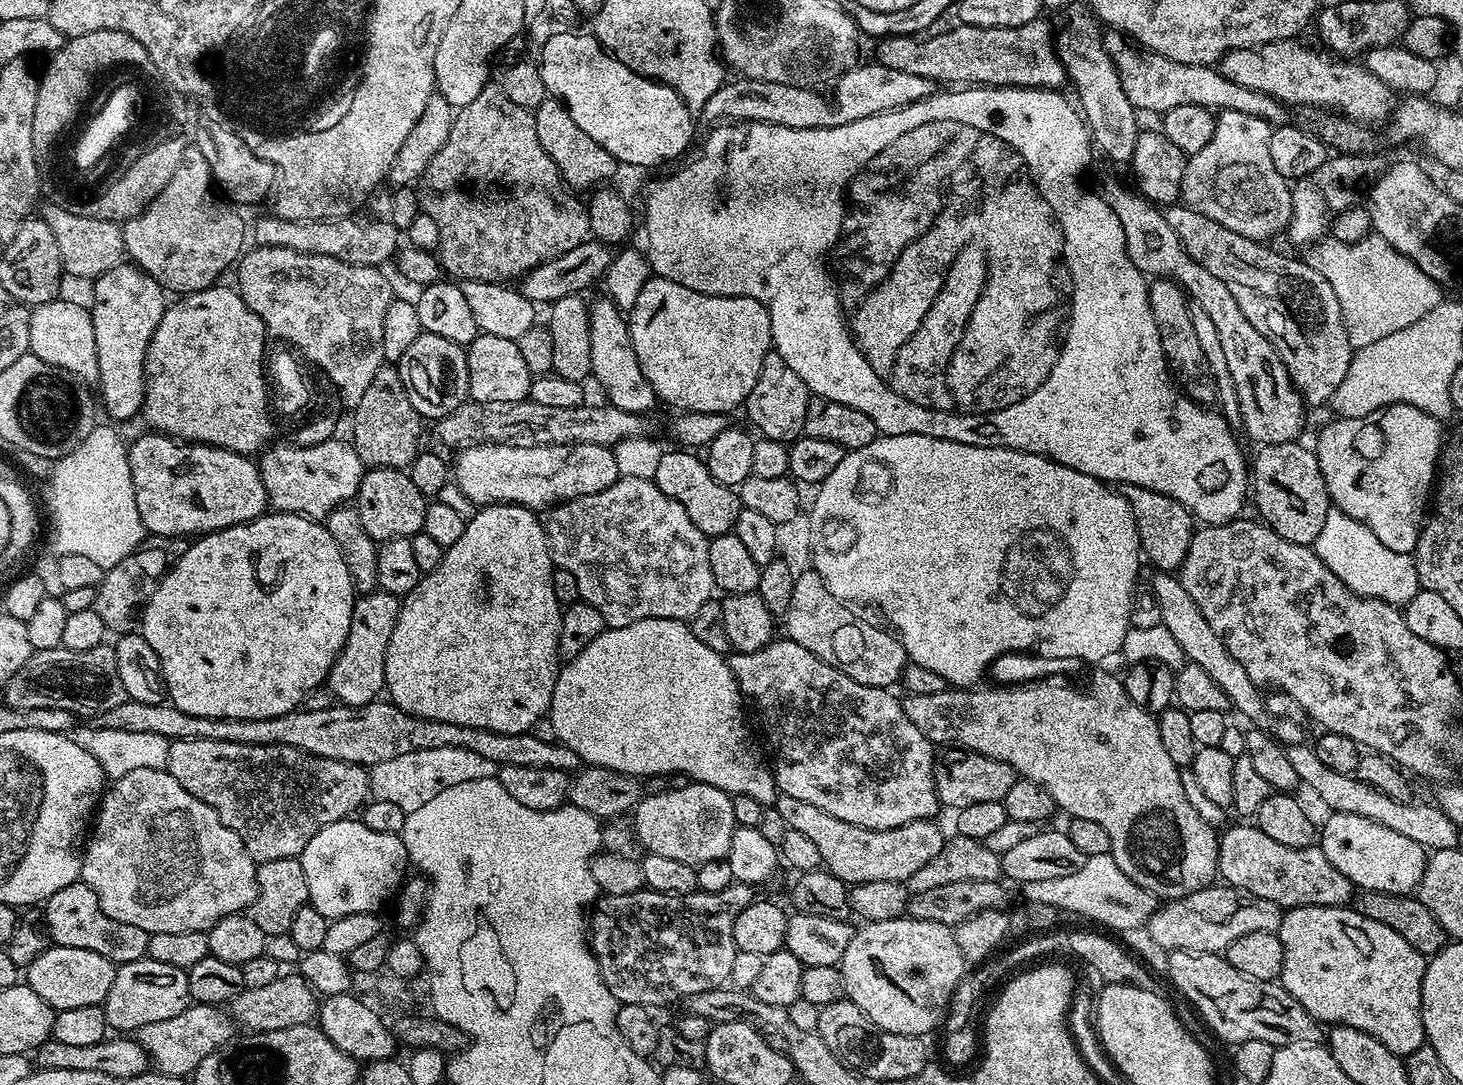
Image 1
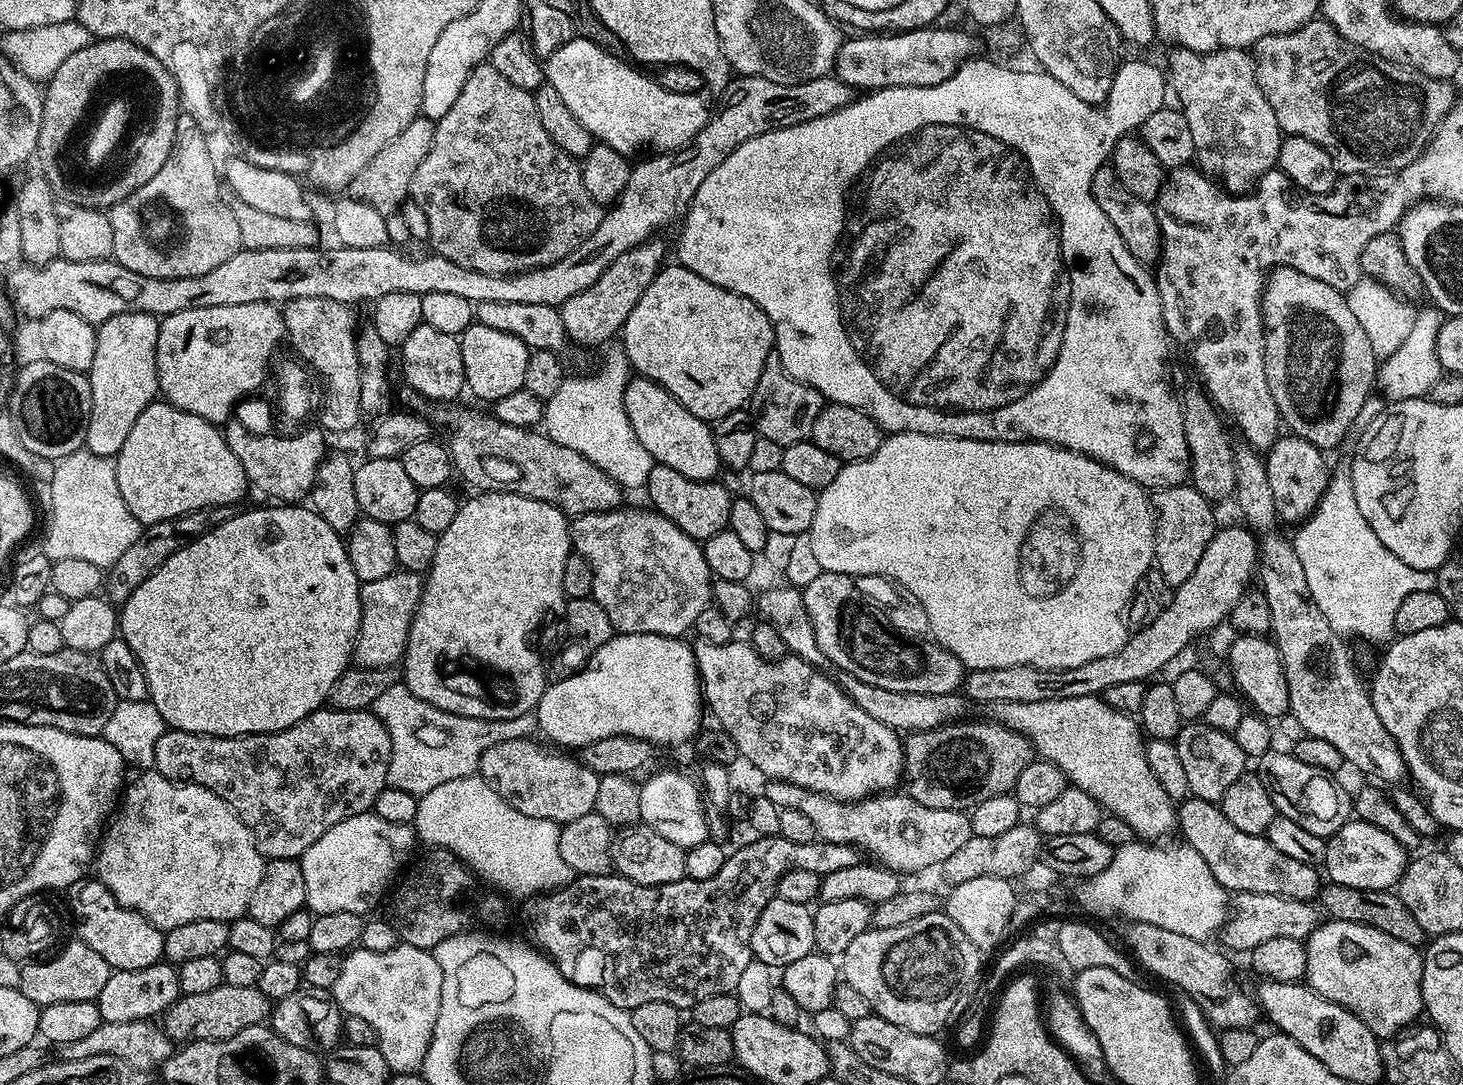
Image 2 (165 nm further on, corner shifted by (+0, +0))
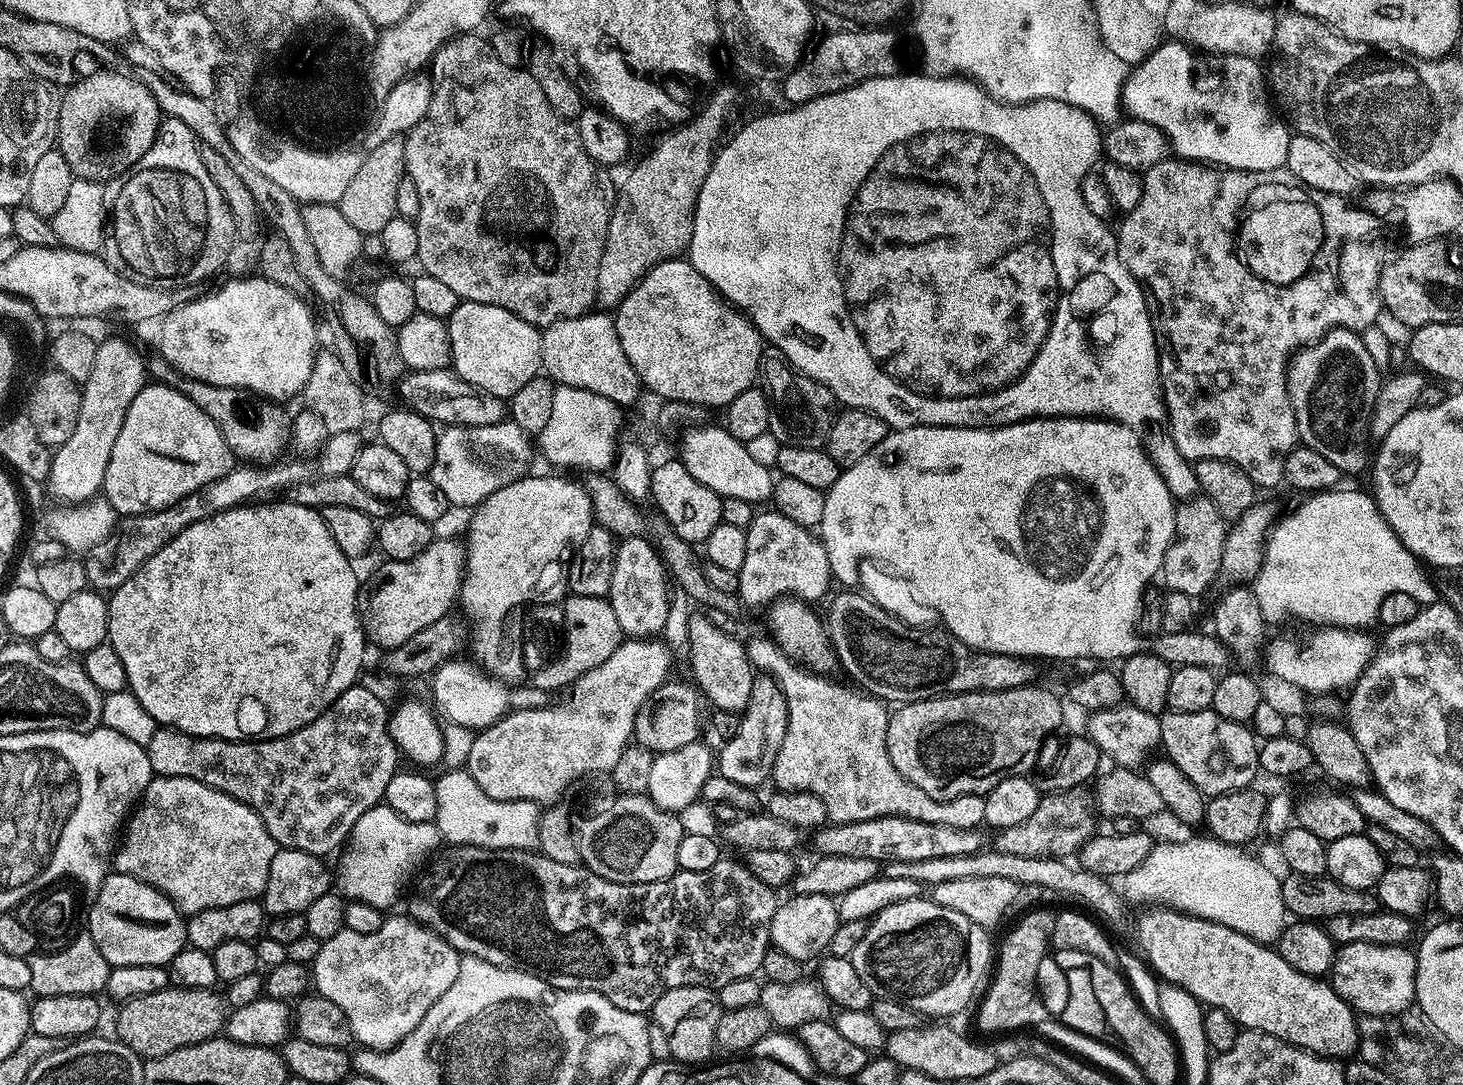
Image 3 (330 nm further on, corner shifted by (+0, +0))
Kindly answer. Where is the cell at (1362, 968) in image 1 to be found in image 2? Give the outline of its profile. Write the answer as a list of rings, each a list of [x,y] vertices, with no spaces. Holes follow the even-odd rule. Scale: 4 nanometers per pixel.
[[[1325,919],[1308,935],[1306,941],[1304,980],[1308,987],[1322,994],[1322,998],[1350,1010],[1359,1020],[1366,1022],[1366,1026],[1378,1038],[1395,1037],[1419,1021],[1416,1019],[1424,1012],[1423,969],[1424,957],[1417,945],[1390,938],[1390,934],[1382,934],[1382,930],[1374,930],[1370,926],[1358,926],[1358,922]]]

